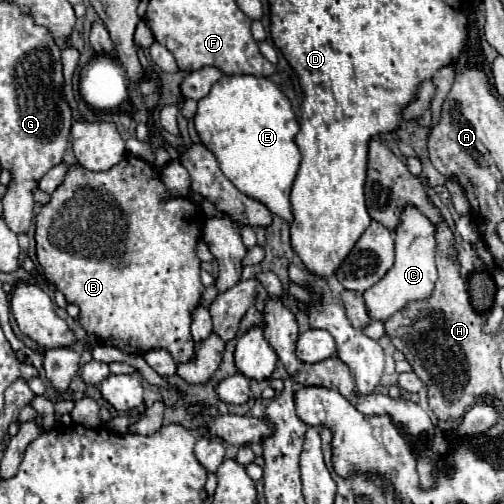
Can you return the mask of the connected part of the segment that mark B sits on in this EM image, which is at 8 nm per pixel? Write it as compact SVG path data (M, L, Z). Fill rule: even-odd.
M124 155L124 159L118 165L114 165L108 171L102 171L102 173L82 169L80 165L70 167L62 185L50 197L52 199L46 205L42 205L40 213L36 215L36 253L38 253L38 261L44 269L44 275L56 283L58 291L64 293L66 301L80 307L80 325L86 329L86 333L96 335L104 345L118 347L124 353L140 353L142 355L150 349L164 347L172 353L176 363L188 361L194 355L194 339L190 335L190 321L192 321L190 313L200 303L200 295L204 291L204 285L200 283L200 259L194 253L194 247L200 241L202 225L204 225L204 219L206 219L202 215L202 209L188 199L172 199L166 193L158 171L152 165L148 165L142 159L132 157L132 155Z

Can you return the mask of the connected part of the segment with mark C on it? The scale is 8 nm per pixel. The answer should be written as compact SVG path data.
M406 207L402 211L402 223L394 231L394 241L396 241L396 261L392 269L364 293L368 315L376 321L390 319L408 301L430 297L434 283L438 279L434 263L434 251L436 251L434 225L416 207Z

